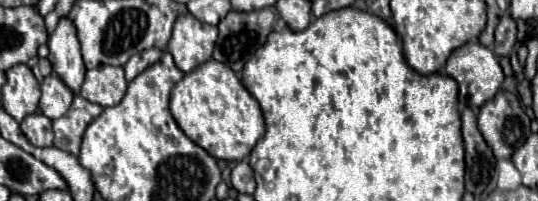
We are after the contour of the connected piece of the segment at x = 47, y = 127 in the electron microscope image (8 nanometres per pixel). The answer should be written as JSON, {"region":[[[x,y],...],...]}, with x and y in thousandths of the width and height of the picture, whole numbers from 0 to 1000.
{"region":[[[63,557],[48,577],[37,607],[37,637],[45,677],[63,716],[63,726],[97,726],[100,667],[97,667],[97,597],[82,577],[78,557]]]}

